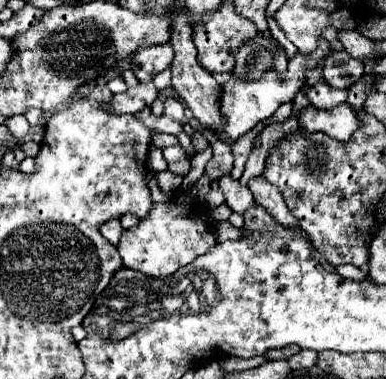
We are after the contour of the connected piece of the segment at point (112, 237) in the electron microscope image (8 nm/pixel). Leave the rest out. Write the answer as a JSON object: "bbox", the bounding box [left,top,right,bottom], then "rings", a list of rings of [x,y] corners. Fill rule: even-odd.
{"bbox":[99,219,123,247],"rings":[[[113,219],[113,221],[103,223],[103,225],[99,227],[99,231],[101,231],[101,235],[103,235],[113,247],[117,247],[119,237],[121,237],[121,233],[123,233],[123,227],[121,227],[121,223],[119,223],[117,219]]]}

